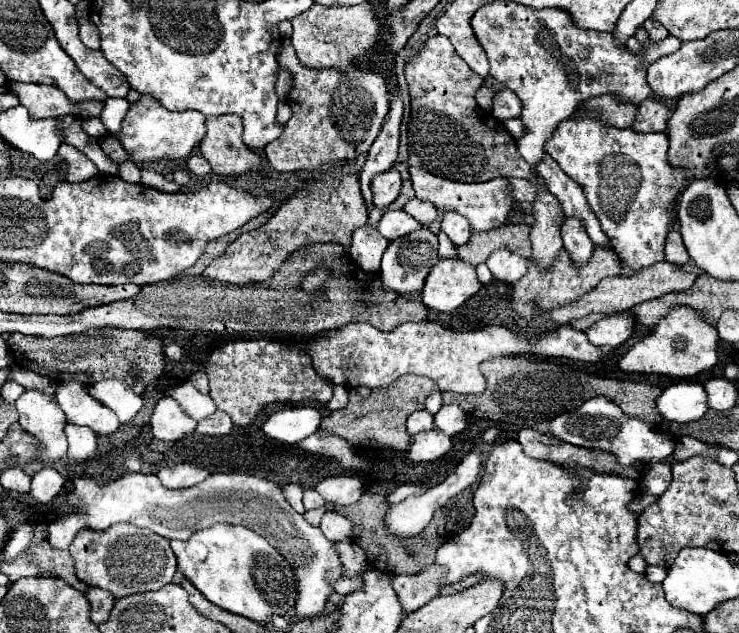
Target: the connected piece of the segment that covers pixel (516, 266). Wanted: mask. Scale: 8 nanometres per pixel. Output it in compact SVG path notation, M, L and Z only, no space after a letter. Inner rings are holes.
M495 251L490 254L487 267L491 269L493 277L503 283L515 283L527 273L527 261L509 251Z

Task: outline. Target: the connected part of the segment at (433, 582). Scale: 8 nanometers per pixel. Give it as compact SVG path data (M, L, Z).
M435 563L423 569L419 575L395 575L391 579L391 587L395 589L399 603L409 615L411 611L417 611L425 603L429 603L433 597L439 595L441 591L441 567Z

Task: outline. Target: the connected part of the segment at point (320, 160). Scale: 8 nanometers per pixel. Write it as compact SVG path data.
M289 39L281 43L277 61L293 73L295 89L287 97L293 115L283 135L265 147L269 165L275 171L321 171L335 161L353 161L361 153L367 153L389 113L383 77L359 67L349 67L349 71L301 67Z

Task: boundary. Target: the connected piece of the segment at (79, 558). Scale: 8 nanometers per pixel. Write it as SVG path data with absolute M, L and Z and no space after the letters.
M118 523L104 531L81 529L71 543L77 575L83 583L107 589L115 599L145 591L157 591L167 585L175 571L177 559L165 537L129 523Z

